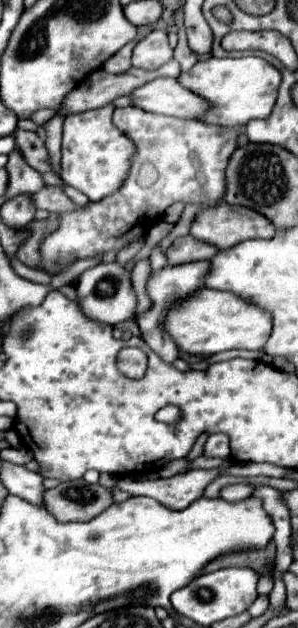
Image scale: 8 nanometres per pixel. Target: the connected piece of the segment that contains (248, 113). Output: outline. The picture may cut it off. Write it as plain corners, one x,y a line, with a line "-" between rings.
210,56
206,60
198,60
188,72
182,72
178,76
178,82
184,88
204,98
210,106
206,114
200,118
200,122
216,124
220,128
246,126
250,120
268,118
276,104
280,80
282,80
280,72
264,58
256,58
256,56
246,56
246,58

